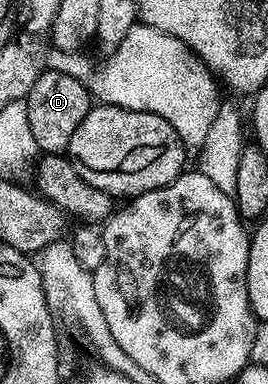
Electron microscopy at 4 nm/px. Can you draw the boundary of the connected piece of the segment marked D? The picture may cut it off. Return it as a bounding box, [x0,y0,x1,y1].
[26,67,93,154]

